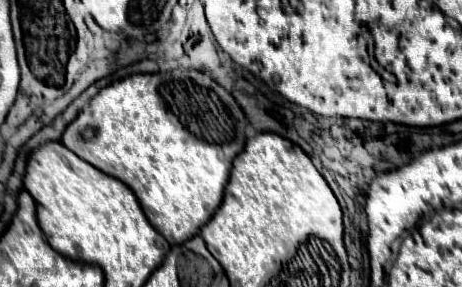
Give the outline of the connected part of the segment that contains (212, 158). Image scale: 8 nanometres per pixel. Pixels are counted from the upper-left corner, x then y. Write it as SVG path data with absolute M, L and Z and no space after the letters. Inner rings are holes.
M176 68L170 72L154 72L154 74L132 74L126 76L122 80L116 80L112 84L108 84L106 88L102 88L92 100L90 104L78 114L76 120L72 120L68 124L68 128L62 134L62 144L66 148L70 148L74 154L78 154L82 160L90 162L92 166L96 166L98 170L122 180L124 184L130 186L130 190L136 194L146 218L150 220L150 224L170 242L170 244L180 244L192 236L198 234L198 230L212 218L212 214L216 212L216 208L222 202L224 196L224 186L228 182L228 174L232 168L232 160L240 154L240 150L244 150L246 144L246 118L244 112L240 110L238 102L232 98L232 94L228 94L228 90L224 90L214 78L210 78L206 72L200 70L190 70L190 68Z

